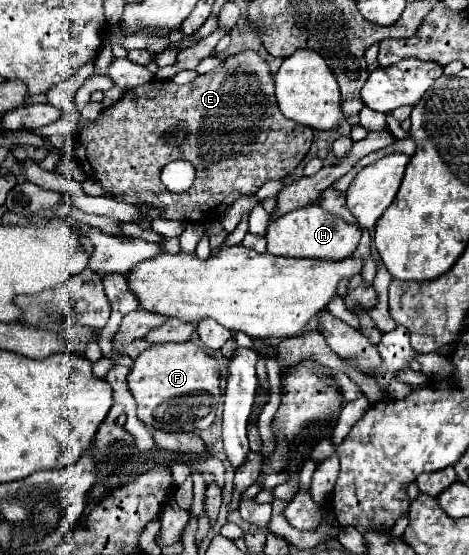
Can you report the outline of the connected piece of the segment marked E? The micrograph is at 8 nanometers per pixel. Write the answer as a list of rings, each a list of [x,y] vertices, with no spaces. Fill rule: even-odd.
[[[243,50],[223,60],[215,70],[197,76],[195,82],[147,82],[127,90],[121,100],[105,108],[95,122],[91,122],[79,132],[75,156],[85,174],[101,184],[105,196],[129,204],[133,202],[159,210],[163,208],[163,216],[167,216],[169,220],[211,224],[237,198],[251,196],[265,182],[283,180],[287,174],[291,174],[305,158],[311,142],[313,130],[309,126],[299,126],[297,122],[281,114],[275,100],[273,76],[267,62],[257,52]],[[171,160],[187,160],[193,164],[197,176],[189,190],[169,192],[163,186],[161,170]]]

